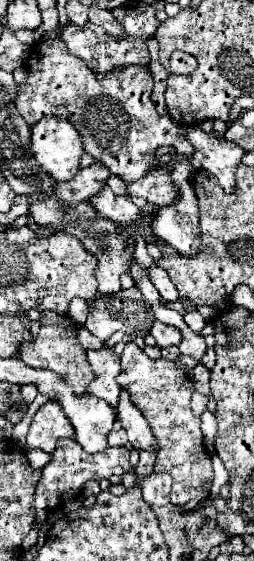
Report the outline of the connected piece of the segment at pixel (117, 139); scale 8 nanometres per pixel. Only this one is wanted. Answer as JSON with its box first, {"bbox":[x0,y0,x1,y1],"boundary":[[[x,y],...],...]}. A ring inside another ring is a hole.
{"bbox":[16,38,190,182],"boundary":[[[48,38],[36,44],[26,62],[28,80],[16,92],[16,108],[30,126],[44,116],[70,120],[82,136],[84,152],[126,182],[140,180],[152,170],[160,146],[174,146],[182,152],[190,144],[172,118],[156,112],[150,100],[152,72],[148,66],[126,66],[98,80],[80,58],[68,54],[60,38]]]}

